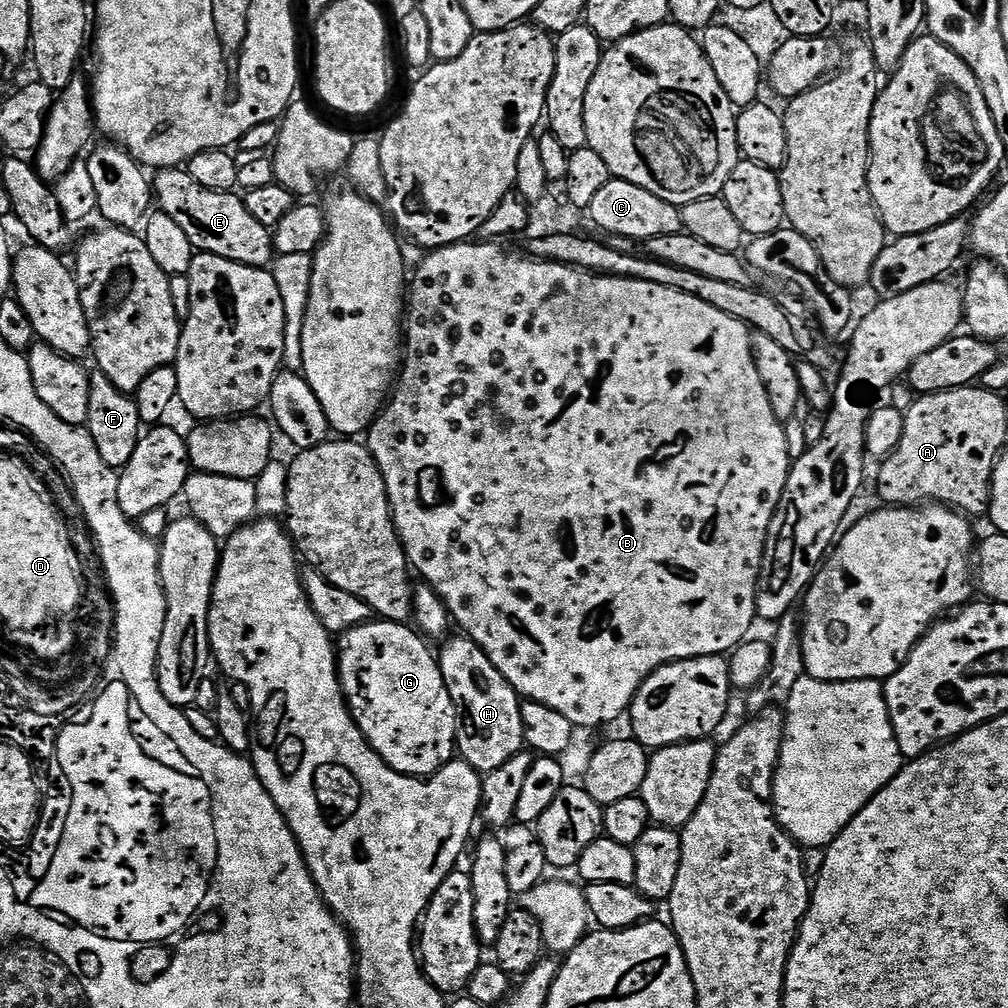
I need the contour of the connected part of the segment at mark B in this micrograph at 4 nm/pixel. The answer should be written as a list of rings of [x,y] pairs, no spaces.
[[[500,242],[445,244],[442,248],[429,251],[425,255],[428,257],[417,266],[416,273],[413,276],[411,273],[410,287],[406,292],[406,355],[390,399],[366,433],[366,443],[378,462],[378,470],[382,470],[386,494],[392,507],[392,520],[396,523],[396,532],[400,535],[405,554],[408,555],[408,563],[415,571],[416,568],[420,571],[420,576],[424,579],[421,581],[440,595],[455,627],[487,654],[502,678],[506,678],[506,682],[510,682],[512,689],[524,700],[533,700],[542,706],[550,706],[550,710],[558,710],[558,714],[570,718],[577,729],[600,728],[603,724],[614,723],[623,712],[625,715],[631,709],[637,690],[650,674],[654,674],[654,670],[673,664],[676,660],[724,656],[745,642],[752,623],[757,623],[758,620],[756,587],[764,561],[764,547],[770,522],[784,493],[790,467],[786,434],[782,421],[774,414],[774,410],[770,410],[766,386],[762,386],[762,378],[758,378],[758,366],[754,366],[752,332],[741,320],[730,318],[730,314],[722,314],[722,310],[714,310],[714,306],[702,302],[702,298],[694,298],[694,294],[686,294],[670,286],[658,286],[654,282],[629,280],[626,277],[597,275],[554,261],[533,258],[523,260],[518,253],[507,252],[504,246]]]

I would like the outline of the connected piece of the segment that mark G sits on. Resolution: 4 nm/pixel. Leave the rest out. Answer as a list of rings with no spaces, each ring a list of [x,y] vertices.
[[[379,618],[350,629],[338,640],[340,682],[344,685],[348,710],[366,742],[394,771],[421,778],[433,776],[457,755],[456,707],[450,698],[450,690],[446,690],[437,653],[428,647],[429,641],[415,627]]]

